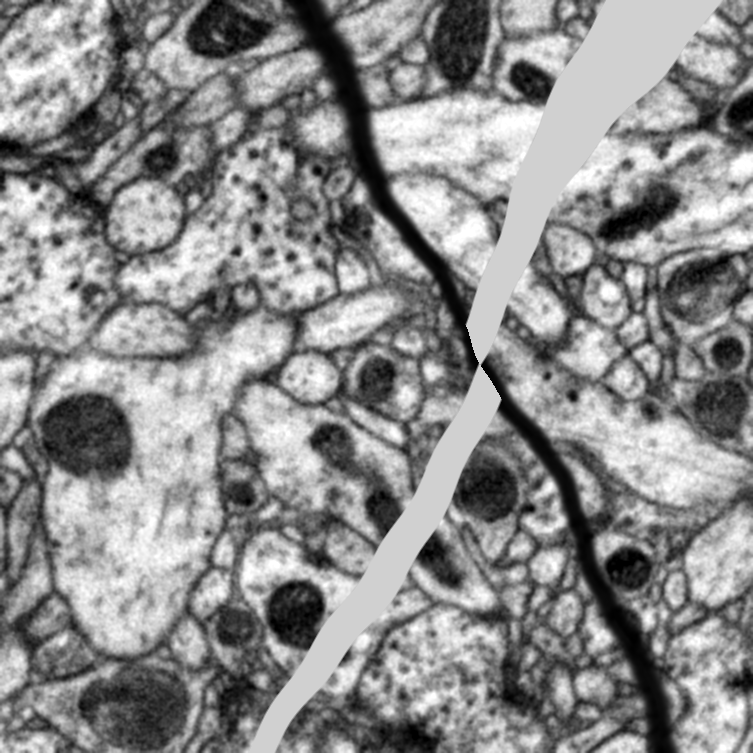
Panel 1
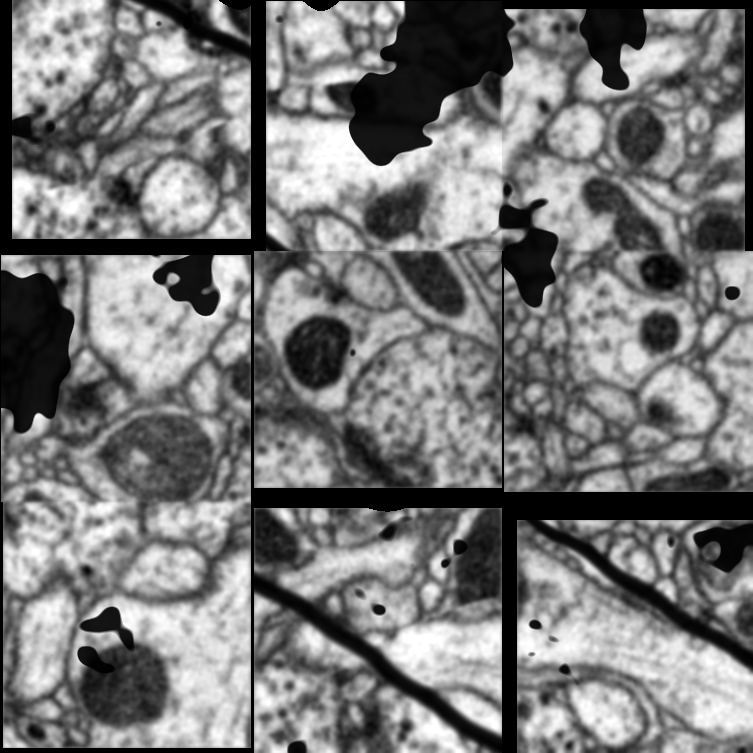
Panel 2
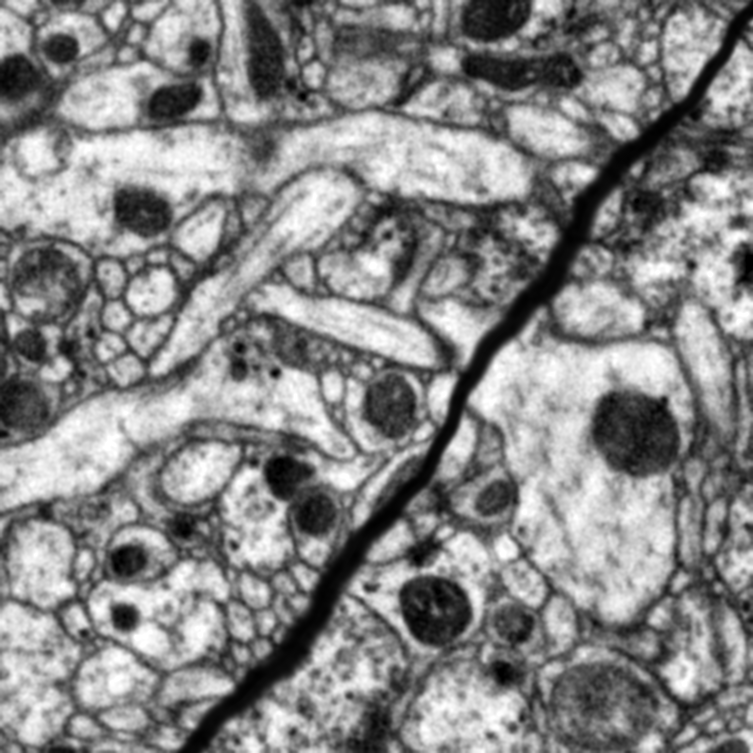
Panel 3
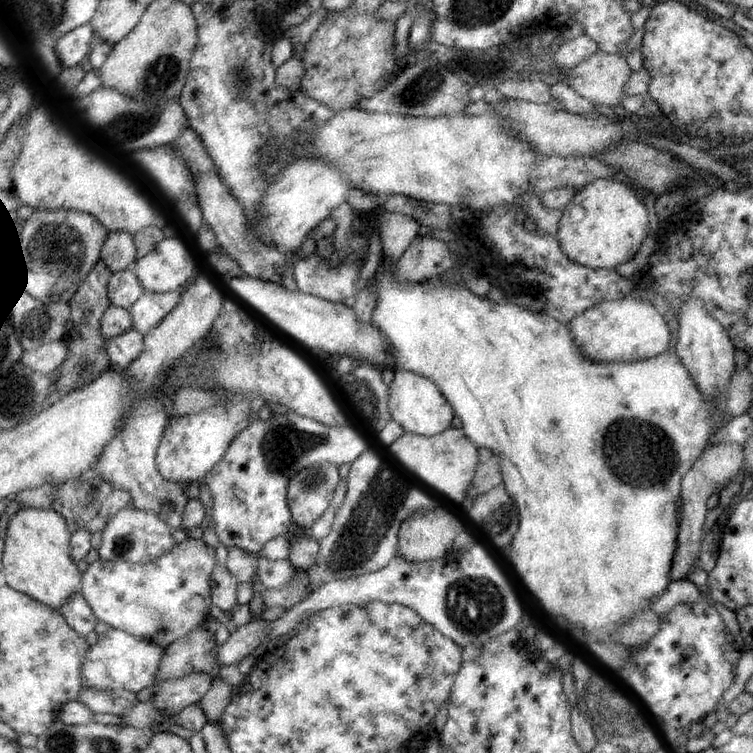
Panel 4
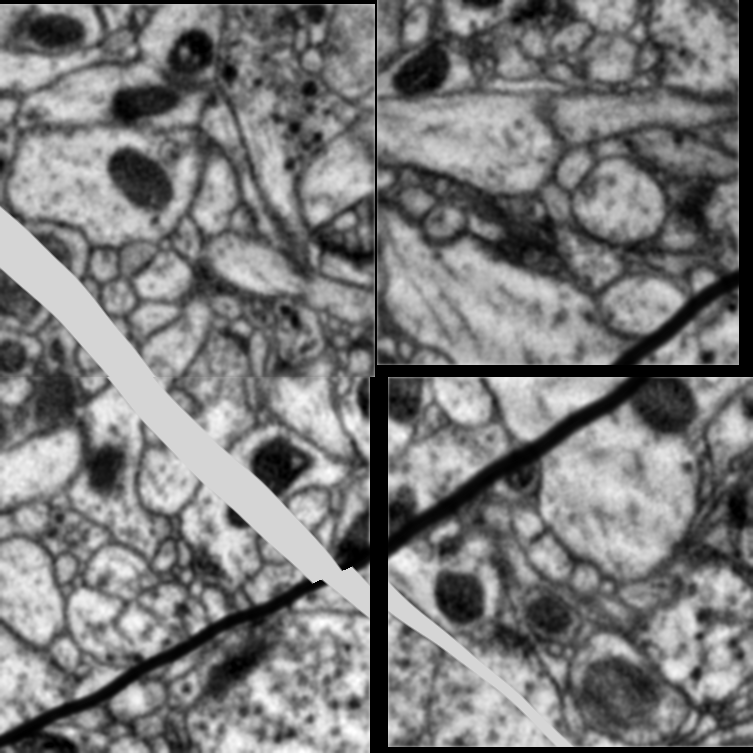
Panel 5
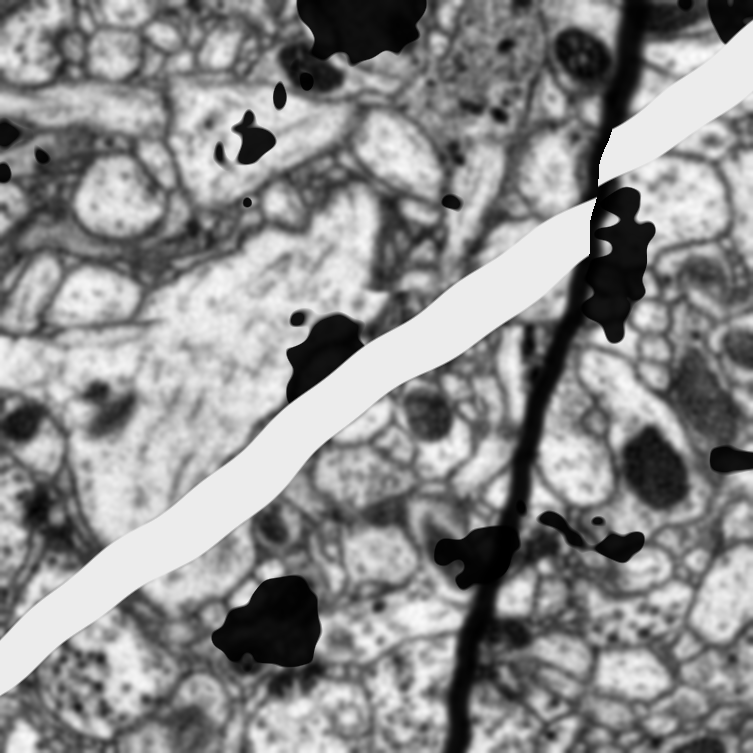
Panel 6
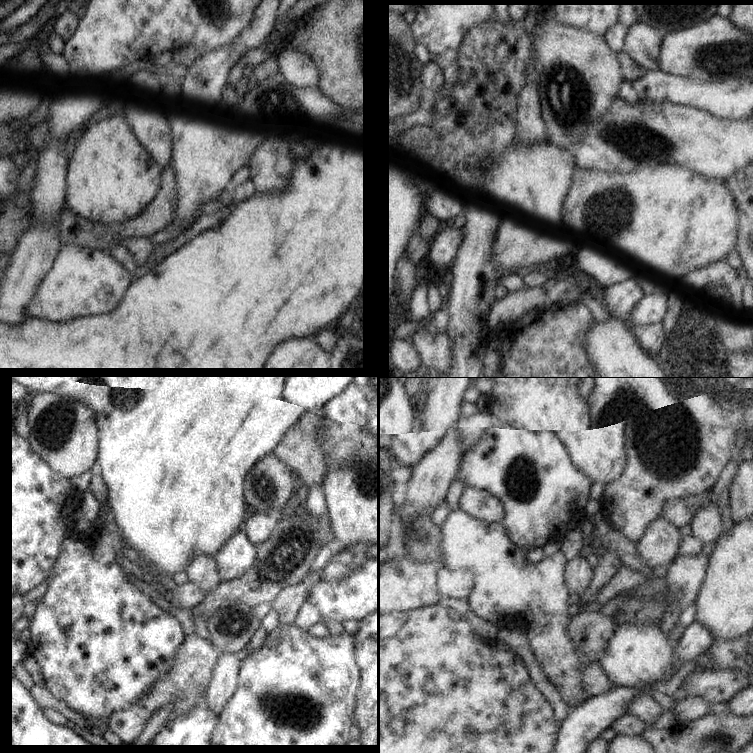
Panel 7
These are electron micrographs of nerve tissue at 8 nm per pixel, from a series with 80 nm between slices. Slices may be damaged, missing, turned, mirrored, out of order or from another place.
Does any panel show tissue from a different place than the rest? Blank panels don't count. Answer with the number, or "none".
none

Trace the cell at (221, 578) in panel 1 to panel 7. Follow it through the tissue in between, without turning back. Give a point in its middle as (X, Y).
(239, 556)

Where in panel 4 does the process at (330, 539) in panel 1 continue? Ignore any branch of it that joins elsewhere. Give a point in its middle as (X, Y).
(428, 534)

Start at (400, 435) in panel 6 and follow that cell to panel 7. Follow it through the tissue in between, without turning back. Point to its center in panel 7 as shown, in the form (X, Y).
(349, 412)

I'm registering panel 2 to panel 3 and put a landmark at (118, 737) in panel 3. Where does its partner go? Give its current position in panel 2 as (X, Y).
(667, 456)

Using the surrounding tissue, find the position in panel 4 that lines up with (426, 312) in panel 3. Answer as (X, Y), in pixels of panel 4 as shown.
(391, 311)

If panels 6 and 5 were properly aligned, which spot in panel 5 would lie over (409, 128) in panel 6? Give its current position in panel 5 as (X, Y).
(341, 143)

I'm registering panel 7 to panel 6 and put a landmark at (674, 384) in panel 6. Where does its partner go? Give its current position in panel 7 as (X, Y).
(665, 344)

